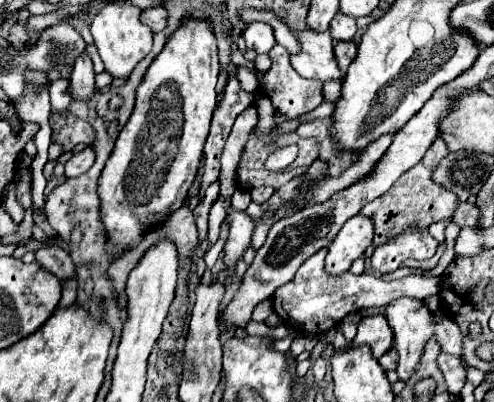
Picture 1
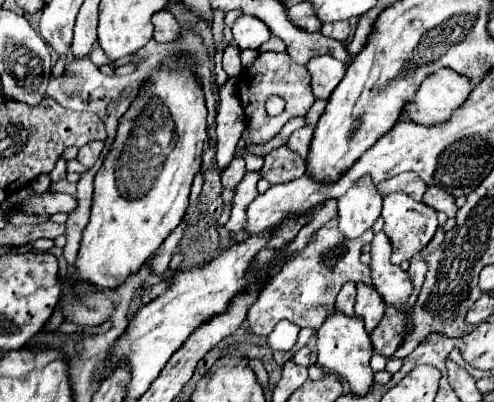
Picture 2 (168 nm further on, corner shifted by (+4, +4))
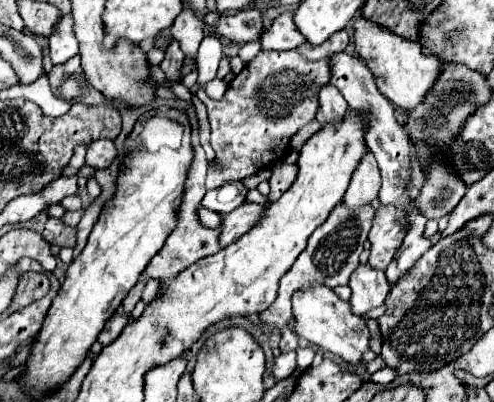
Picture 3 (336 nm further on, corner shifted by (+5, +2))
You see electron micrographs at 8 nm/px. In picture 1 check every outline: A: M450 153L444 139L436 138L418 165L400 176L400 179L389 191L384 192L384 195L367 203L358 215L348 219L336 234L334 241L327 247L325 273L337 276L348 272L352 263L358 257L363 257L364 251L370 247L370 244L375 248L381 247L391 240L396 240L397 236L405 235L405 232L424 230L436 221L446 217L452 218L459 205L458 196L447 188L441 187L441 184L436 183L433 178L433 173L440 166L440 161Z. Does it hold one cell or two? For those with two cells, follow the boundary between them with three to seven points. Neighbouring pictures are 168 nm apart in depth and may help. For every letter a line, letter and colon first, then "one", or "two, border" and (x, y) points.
A: two, border (359, 214), (371, 221), (371, 243)

